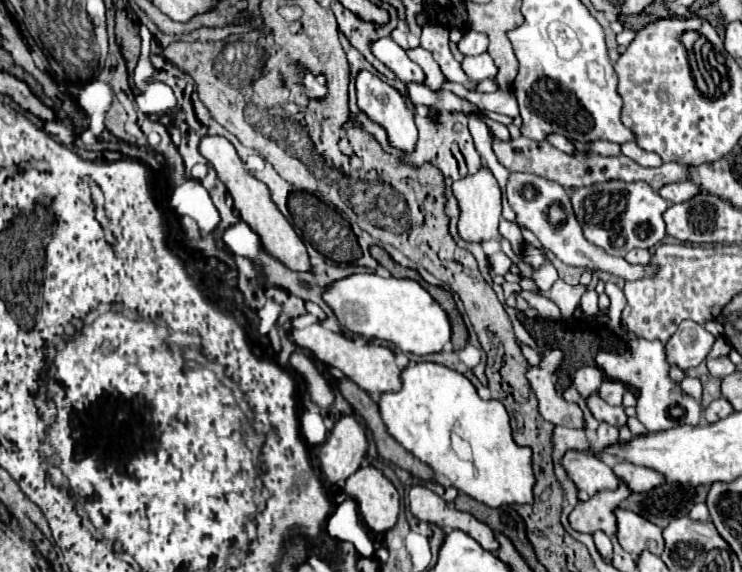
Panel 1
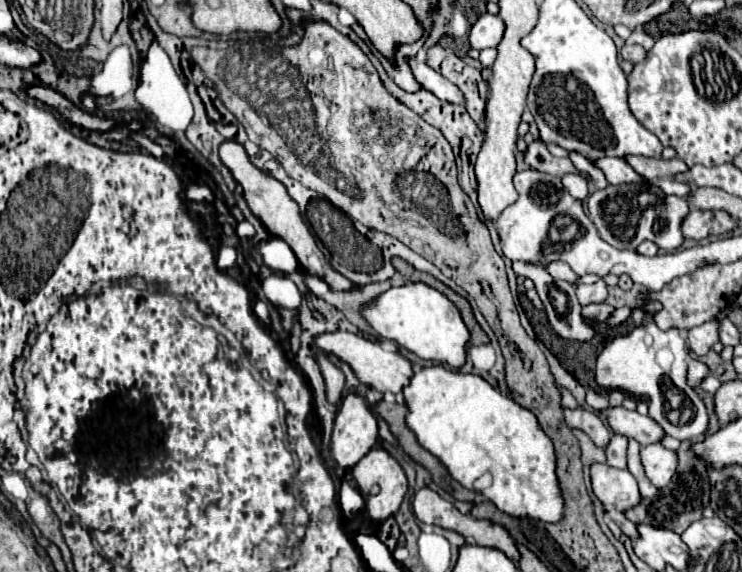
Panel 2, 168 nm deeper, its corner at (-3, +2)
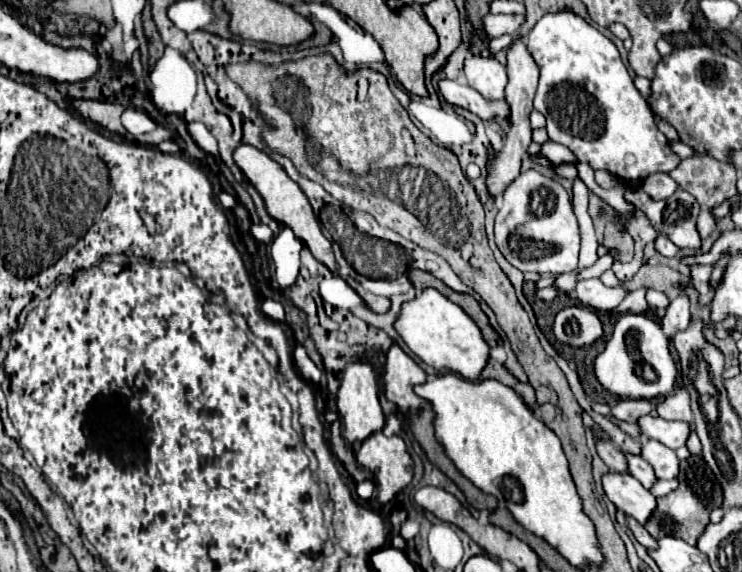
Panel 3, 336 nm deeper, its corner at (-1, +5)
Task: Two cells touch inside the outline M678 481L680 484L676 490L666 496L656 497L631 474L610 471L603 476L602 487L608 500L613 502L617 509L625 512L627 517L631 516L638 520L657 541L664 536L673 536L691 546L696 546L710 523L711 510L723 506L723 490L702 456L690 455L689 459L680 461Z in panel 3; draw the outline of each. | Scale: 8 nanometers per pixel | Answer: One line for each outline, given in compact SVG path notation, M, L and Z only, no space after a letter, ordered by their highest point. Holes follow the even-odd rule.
M690 455L689 459L680 461L678 481L680 484L676 490L666 496L656 497L657 506L654 515L651 515L650 523L644 527L657 541L664 536L673 536L675 539L684 540L691 546L696 546L710 523L711 510L714 507L722 508L723 506L723 490L702 456Z
M610 471L603 476L602 487L605 495L617 509L638 520L641 525L650 523L657 506L656 496L651 494L629 473Z

